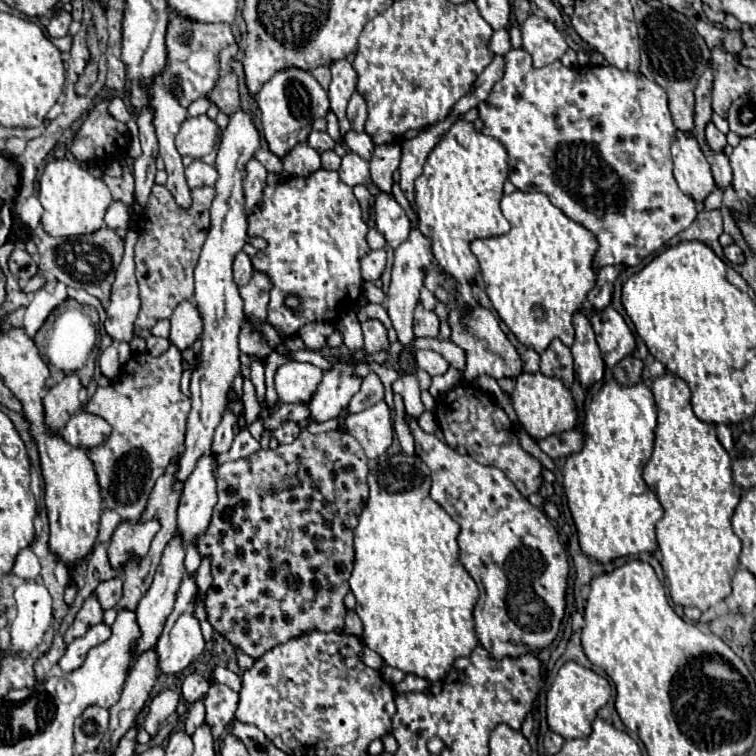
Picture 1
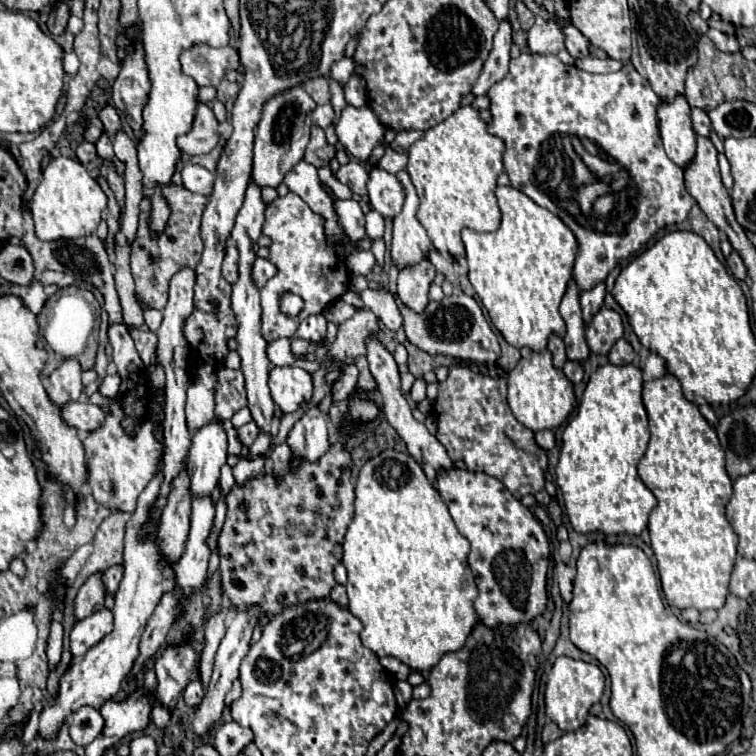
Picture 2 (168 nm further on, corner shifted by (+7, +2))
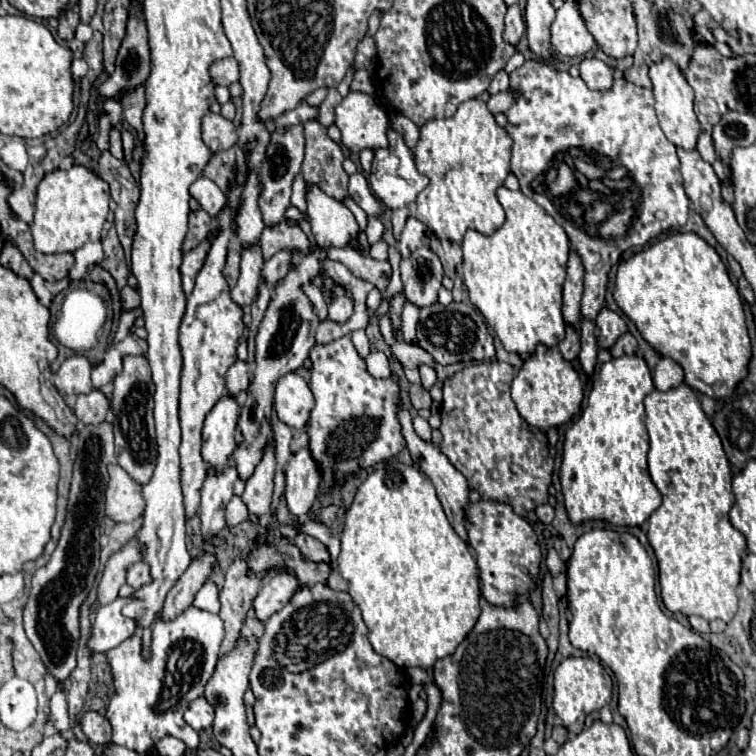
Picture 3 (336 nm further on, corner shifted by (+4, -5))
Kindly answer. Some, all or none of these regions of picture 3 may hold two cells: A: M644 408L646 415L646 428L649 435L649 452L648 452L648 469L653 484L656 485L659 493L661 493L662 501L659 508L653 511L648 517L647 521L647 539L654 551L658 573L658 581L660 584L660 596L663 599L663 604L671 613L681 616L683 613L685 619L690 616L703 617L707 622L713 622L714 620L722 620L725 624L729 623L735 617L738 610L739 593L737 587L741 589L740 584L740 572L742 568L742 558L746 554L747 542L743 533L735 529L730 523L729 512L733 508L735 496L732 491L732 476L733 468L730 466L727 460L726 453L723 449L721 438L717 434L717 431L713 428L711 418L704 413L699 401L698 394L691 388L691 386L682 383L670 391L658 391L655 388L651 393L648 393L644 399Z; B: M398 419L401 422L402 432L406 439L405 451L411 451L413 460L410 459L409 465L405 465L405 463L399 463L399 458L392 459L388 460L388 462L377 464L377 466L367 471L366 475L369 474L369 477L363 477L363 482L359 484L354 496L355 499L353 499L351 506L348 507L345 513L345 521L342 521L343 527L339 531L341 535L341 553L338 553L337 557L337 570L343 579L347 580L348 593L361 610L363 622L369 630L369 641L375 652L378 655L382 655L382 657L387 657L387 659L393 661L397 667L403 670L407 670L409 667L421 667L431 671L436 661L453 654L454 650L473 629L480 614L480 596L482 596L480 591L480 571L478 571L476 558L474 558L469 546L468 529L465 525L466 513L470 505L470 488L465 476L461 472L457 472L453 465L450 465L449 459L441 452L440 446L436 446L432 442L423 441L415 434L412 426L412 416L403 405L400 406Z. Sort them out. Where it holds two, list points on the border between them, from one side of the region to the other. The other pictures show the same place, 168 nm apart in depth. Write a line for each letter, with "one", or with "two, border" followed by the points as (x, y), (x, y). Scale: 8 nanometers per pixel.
A: one
B: two, border (410, 462), (430, 480), (444, 515), (452, 529), (468, 545)

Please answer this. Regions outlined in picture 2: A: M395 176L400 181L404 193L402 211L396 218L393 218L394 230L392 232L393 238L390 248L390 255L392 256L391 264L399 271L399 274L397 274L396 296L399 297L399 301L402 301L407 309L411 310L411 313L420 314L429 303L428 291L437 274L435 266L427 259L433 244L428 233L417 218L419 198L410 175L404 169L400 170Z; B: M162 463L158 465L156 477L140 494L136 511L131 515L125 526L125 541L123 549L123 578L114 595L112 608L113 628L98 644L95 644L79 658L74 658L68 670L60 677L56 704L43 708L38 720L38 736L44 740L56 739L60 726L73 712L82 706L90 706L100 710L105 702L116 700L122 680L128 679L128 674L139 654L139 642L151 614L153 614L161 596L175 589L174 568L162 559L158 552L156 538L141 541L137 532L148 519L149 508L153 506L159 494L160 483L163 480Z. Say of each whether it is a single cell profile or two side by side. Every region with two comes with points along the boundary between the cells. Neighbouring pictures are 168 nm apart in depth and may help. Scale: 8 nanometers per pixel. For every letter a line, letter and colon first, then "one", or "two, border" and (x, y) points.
A: two, border (426, 258), (423, 257), (414, 265), (404, 267), (399, 271)
B: one

